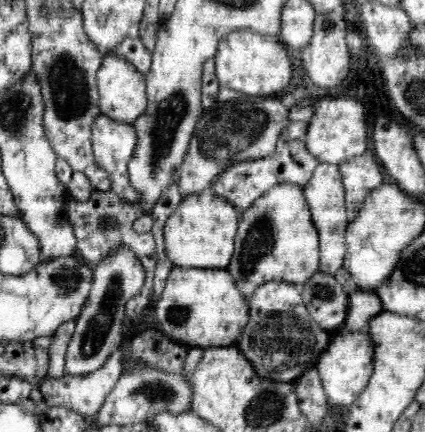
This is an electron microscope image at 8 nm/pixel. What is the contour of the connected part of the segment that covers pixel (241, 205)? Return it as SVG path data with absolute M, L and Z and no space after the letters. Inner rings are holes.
M305 136L298 140L280 140L273 155L260 158L258 161L242 161L234 164L230 169L224 170L211 187L217 195L228 199L239 214L242 214L258 197L271 190L276 184L291 183L303 188L312 178L313 170L318 165L319 162L306 148Z

